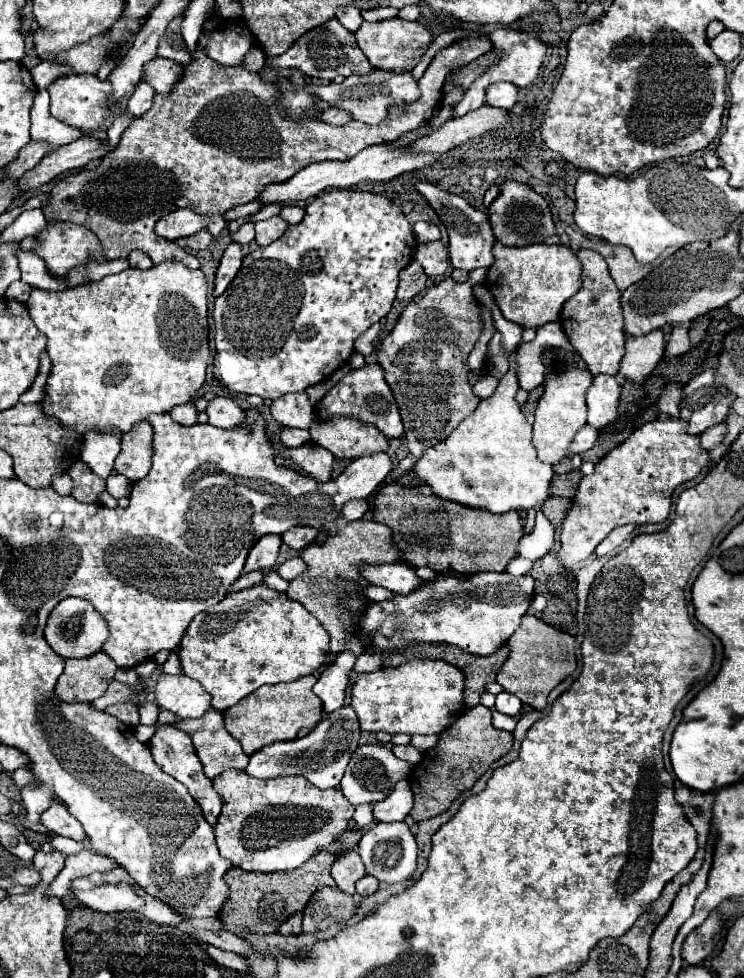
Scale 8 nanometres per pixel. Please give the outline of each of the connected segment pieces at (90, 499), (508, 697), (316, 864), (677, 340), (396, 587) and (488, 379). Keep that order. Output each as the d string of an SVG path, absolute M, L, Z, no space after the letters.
M82 461L74 463L74 469L68 471L68 475L74 479L74 491L72 497L80 503L96 503L98 495L106 489L106 481L90 471L90 467Z
M502 691L502 693L498 693L498 695L496 695L496 705L494 705L494 709L496 709L496 711L500 711L500 713L504 713L504 715L514 717L514 715L518 715L518 713L520 713L522 703L520 703L520 699L518 699L516 695Z
M320 851L318 855L310 857L302 867L294 871L282 871L282 873L248 873L240 867L232 867L226 873L226 883L230 887L228 901L224 903L220 911L220 921L232 929L242 931L250 929L256 933L274 933L278 927L296 911L302 911L314 891L320 887L334 887L334 879L330 877L330 865L334 863L336 855L330 851Z
M676 325L672 329L672 335L666 343L666 357L676 357L676 355L684 355L690 349L690 341L688 341L688 327L686 325Z
M386 563L386 565L372 565L362 567L362 575L378 587L386 587L398 595L410 595L416 589L424 587L424 581L416 575L414 567L408 563Z
M486 375L486 377L482 377L480 387L474 385L474 393L476 393L480 399L488 399L488 397L496 391L496 387L498 387L498 379L492 377L492 375Z

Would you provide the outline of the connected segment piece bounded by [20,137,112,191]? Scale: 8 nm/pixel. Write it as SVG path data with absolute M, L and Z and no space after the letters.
M80 137L68 145L54 149L50 155L46 155L34 171L28 171L24 175L20 187L22 187L22 191L36 189L36 187L52 181L54 177L58 177L64 171L80 169L86 163L90 163L92 159L106 157L110 151L112 151L112 147L108 141L100 141L94 137Z

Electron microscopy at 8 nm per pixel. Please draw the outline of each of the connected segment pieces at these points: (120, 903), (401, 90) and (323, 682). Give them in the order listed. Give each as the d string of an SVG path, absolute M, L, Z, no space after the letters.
M128 883L100 885L90 891L72 891L72 895L92 911L114 913L114 911L138 911L144 901L132 891Z
M376 71L364 77L352 75L346 77L342 83L328 83L328 85L314 85L306 83L306 91L314 95L316 99L328 103L330 107L344 109L346 113L352 115L352 119L362 121L362 123L378 123L380 119L386 117L390 105L396 103L410 103L418 99L418 87L416 81L412 79L412 73L408 75L390 75L388 71Z
M350 639L348 649L338 653L336 661L328 669L324 669L322 675L318 677L318 681L314 685L314 693L322 699L326 713L332 713L338 707L342 707L354 659L362 651L364 651L364 645L360 645L358 639Z

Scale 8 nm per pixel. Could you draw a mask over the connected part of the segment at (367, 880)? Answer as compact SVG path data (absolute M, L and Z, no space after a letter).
M364 875L360 881L356 881L356 891L358 891L358 895L368 897L378 889L378 885L380 885L378 879L374 879L372 875Z

